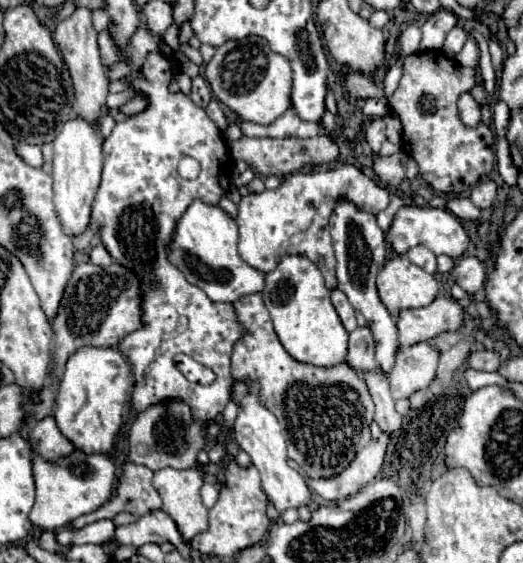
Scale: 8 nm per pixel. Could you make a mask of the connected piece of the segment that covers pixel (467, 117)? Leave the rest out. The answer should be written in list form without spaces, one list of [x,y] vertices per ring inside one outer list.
[[[462,94],[458,100],[458,110],[460,110],[460,120],[466,126],[476,126],[480,122],[480,110],[470,94]]]

